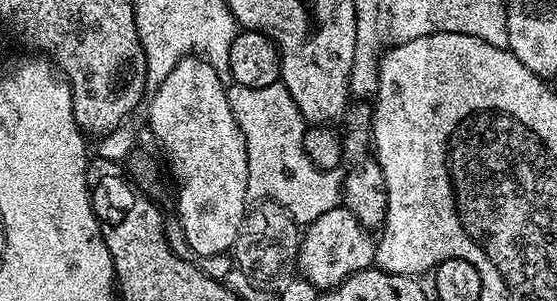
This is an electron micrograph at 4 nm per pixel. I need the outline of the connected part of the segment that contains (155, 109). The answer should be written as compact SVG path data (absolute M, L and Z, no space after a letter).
M201 56L181 58L176 64L176 68L172 68L172 72L168 72L168 76L164 76L164 80L157 83L155 90L158 91L154 95L152 95L153 93L149 95L149 98L151 97L150 130L154 133L155 140L162 145L163 152L170 157L170 170L174 173L175 180L178 181L178 222L182 225L182 238L190 245L191 252L189 251L189 253L191 255L199 254L199 259L202 260L217 258L233 251L234 242L244 230L242 221L246 218L246 198L248 199L250 194L250 189L248 188L248 152L246 151L244 132L240 130L240 124L236 122L227 87L225 85L222 87L222 77L223 75L214 69L214 65Z

